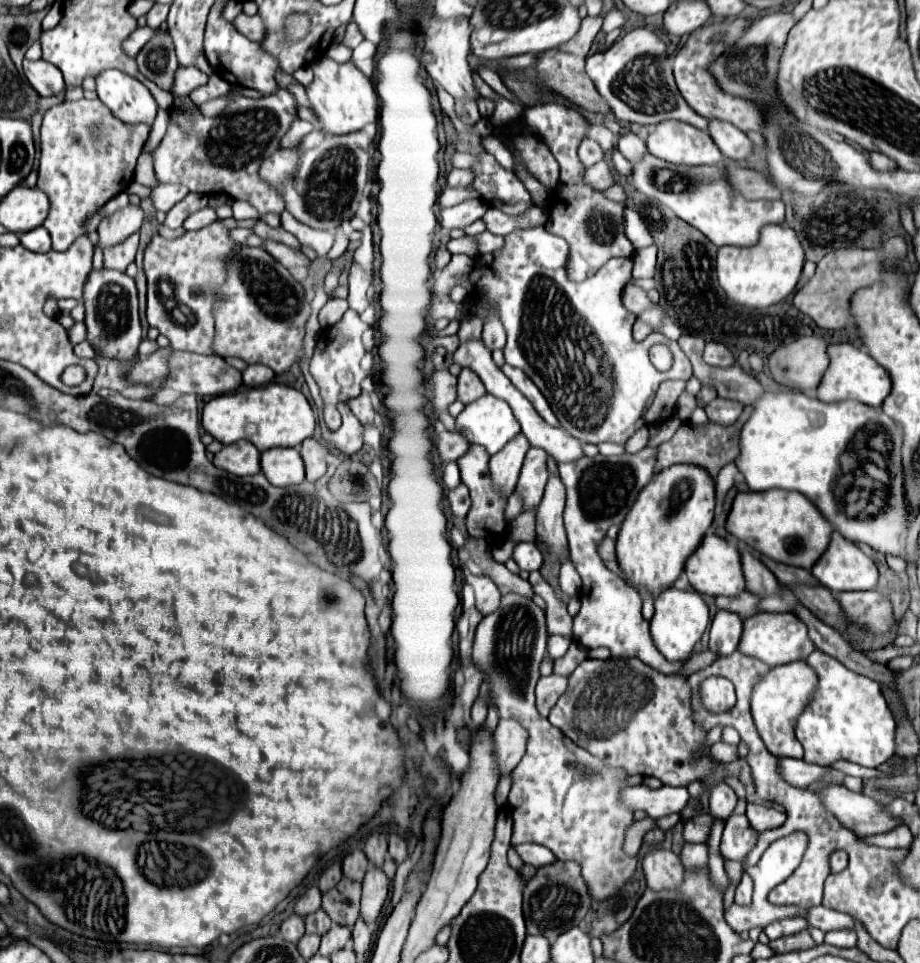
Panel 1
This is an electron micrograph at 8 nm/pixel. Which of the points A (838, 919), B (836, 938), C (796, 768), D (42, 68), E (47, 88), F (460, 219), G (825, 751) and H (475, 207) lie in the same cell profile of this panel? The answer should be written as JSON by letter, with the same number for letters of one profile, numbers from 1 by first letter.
{"A":1,"B":2,"C":3,"D":4,"E":4,"F":5,"G":6,"H":5}

